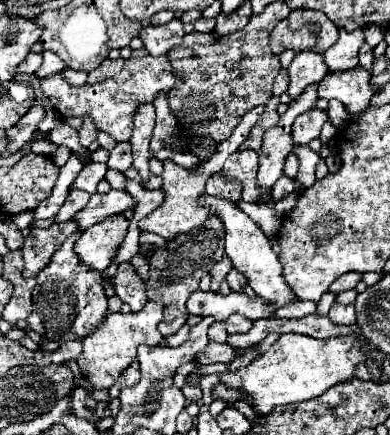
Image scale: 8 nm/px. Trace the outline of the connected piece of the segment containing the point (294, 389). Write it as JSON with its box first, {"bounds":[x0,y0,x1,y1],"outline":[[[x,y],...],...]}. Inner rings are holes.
{"bounds":[219,333,363,415],"outline":[[[297,333],[281,335],[269,351],[259,355],[247,367],[237,369],[235,373],[219,375],[219,383],[225,387],[237,389],[251,399],[251,407],[259,415],[267,415],[271,409],[287,403],[301,403],[325,393],[329,387],[349,381],[357,363],[363,363],[361,349],[355,335],[331,337],[331,339],[313,339]]]}

